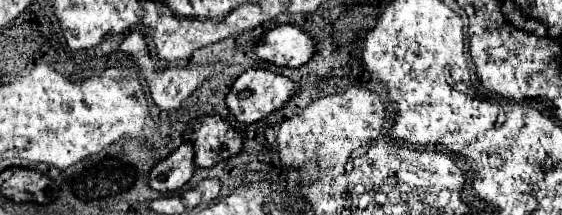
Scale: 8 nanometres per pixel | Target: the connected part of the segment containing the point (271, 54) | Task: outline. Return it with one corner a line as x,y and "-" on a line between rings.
284,24
268,30
256,48
256,58
264,66
288,66
298,68
306,64
314,54
312,38
298,26

